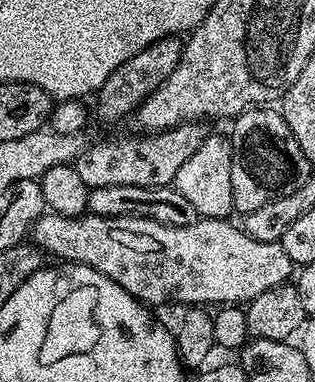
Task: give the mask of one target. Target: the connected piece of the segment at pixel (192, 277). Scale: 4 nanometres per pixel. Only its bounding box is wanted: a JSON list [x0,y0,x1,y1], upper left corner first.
[31,213,295,305]

